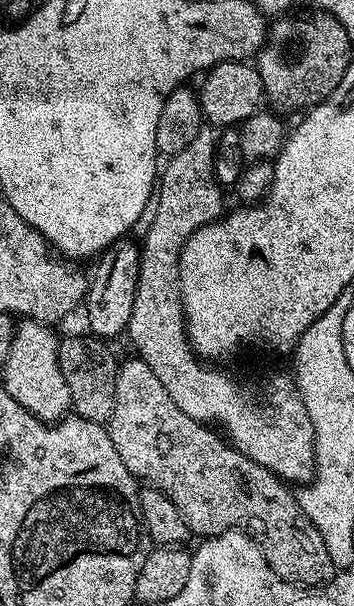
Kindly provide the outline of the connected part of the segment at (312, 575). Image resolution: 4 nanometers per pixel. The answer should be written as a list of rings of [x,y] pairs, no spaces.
[[[139,356],[131,357],[125,362],[123,359],[116,371],[114,408],[108,421],[114,448],[129,472],[137,480],[143,480],[147,485],[155,486],[157,490],[170,496],[178,512],[182,512],[193,535],[211,536],[237,529],[259,546],[264,559],[279,578],[309,588],[332,581],[334,567],[330,552],[326,552],[326,543],[322,541],[322,532],[318,532],[310,516],[306,516],[306,512],[300,507],[299,497],[293,491],[292,494],[288,491],[291,489],[284,479],[269,472],[253,458],[235,450],[211,425],[186,416],[186,412],[182,412],[182,408],[178,408],[178,404],[170,400],[170,392],[162,388],[158,376],[150,372],[150,364],[146,364]]]

